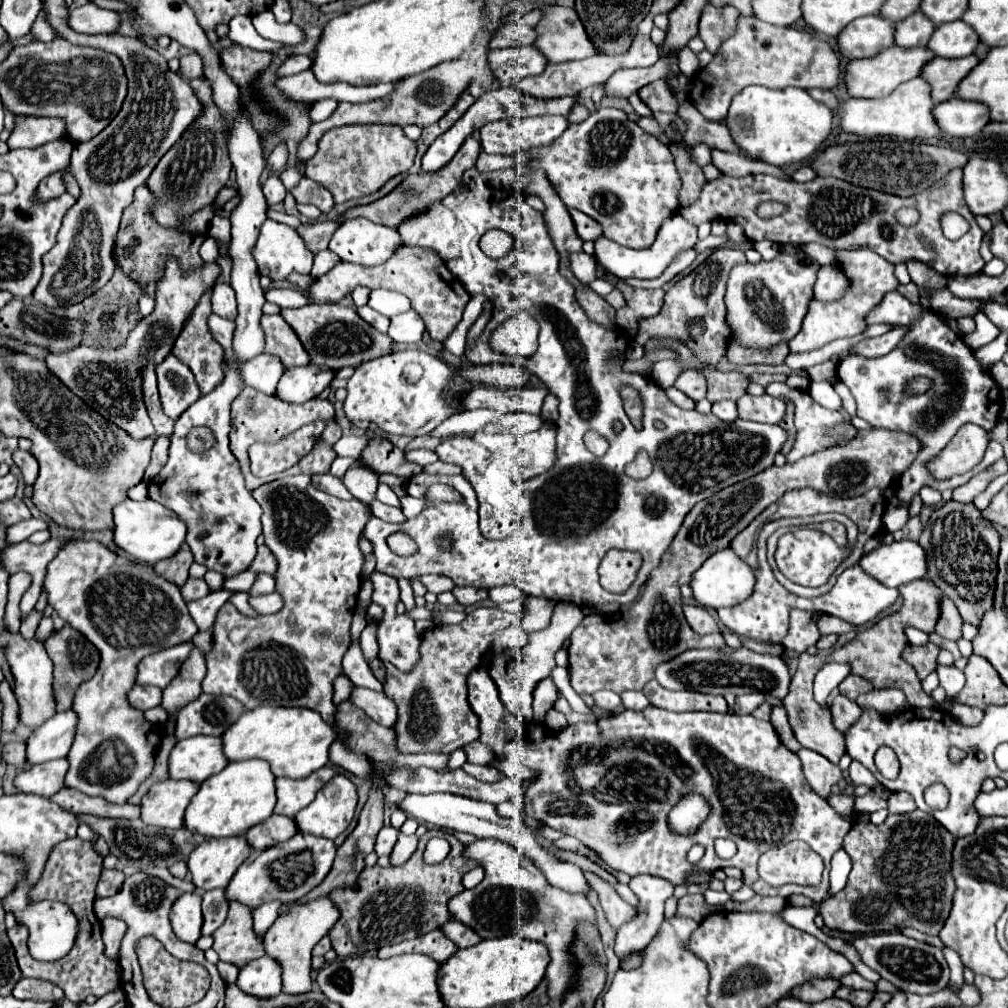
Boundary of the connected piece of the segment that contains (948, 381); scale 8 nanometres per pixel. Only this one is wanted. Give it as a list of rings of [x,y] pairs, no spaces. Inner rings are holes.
[[[893,290],[887,292],[879,306],[875,306],[867,316],[865,322],[883,322],[893,326],[905,326],[907,332],[901,338],[901,342],[885,356],[879,358],[861,358],[861,356],[847,356],[837,364],[837,376],[839,380],[853,392],[853,398],[857,402],[857,416],[869,422],[873,428],[885,428],[885,430],[901,430],[901,428],[921,428],[921,430],[901,430],[909,432],[911,436],[917,436],[925,448],[917,454],[917,460],[909,466],[907,472],[903,472],[895,486],[889,486],[885,490],[887,500],[899,500],[901,506],[911,504],[913,496],[923,488],[935,488],[939,492],[953,490],[965,482],[969,482],[975,474],[1003,458],[1003,448],[999,442],[989,442],[987,452],[979,466],[975,466],[965,476],[955,476],[953,480],[935,482],[931,474],[925,470],[925,462],[939,454],[947,442],[957,434],[957,430],[973,422],[987,432],[991,432],[999,420],[1001,412],[1001,388],[997,390],[997,382],[985,370],[975,354],[971,354],[971,348],[963,344],[961,336],[953,332],[947,324],[947,320],[933,312],[925,310],[921,304],[911,304],[901,292]],[[915,378],[929,378],[931,388],[921,394],[907,394],[909,382]],[[879,390],[889,390],[887,400],[879,398]]]

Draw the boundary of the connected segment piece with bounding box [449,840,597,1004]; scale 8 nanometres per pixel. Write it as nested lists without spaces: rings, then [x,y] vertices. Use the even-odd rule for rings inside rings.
[[[477,840],[477,842],[465,846],[465,856],[481,862],[481,866],[485,870],[485,878],[473,890],[463,890],[463,892],[459,892],[457,896],[453,896],[449,900],[449,912],[451,912],[453,920],[459,920],[459,922],[467,924],[481,938],[509,936],[509,934],[513,934],[513,928],[515,928],[517,934],[521,934],[523,938],[537,940],[537,942],[545,944],[549,948],[549,956],[551,956],[551,962],[547,966],[547,974],[545,974],[545,978],[547,978],[547,994],[553,1000],[553,1004],[561,1004],[565,994],[569,994],[573,990],[573,986],[577,984],[579,964],[577,964],[577,958],[573,954],[575,932],[577,932],[581,920],[597,924],[595,908],[589,904],[589,900],[585,896],[577,896],[573,892],[565,892],[563,888],[553,888],[545,880],[545,874],[541,872],[541,868],[537,868],[537,864],[533,864],[533,860],[529,860],[521,850],[513,848],[511,844],[501,844],[499,840]]]

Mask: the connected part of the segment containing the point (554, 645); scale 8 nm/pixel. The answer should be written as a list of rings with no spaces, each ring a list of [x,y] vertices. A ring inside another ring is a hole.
[[[559,602],[555,606],[555,612],[553,612],[553,622],[549,628],[541,630],[541,632],[531,632],[529,634],[529,642],[523,650],[505,650],[505,652],[499,652],[493,656],[491,664],[487,667],[480,666],[479,668],[485,668],[487,674],[493,678],[495,682],[495,688],[499,690],[499,698],[501,702],[505,704],[505,708],[523,718],[523,720],[531,720],[533,718],[533,710],[531,710],[531,692],[533,688],[537,686],[537,682],[541,682],[543,678],[549,676],[549,672],[553,670],[555,666],[555,652],[563,646],[563,640],[567,636],[571,636],[571,632],[577,628],[577,624],[583,620],[583,614],[581,614],[581,608],[575,606],[575,604],[569,604],[569,602]]]

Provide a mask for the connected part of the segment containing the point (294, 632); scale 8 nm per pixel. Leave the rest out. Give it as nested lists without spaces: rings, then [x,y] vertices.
[[[285,476],[273,482],[267,482],[259,488],[255,488],[251,492],[251,496],[259,502],[259,506],[263,508],[263,536],[265,536],[265,546],[269,546],[269,550],[273,552],[273,556],[277,558],[277,572],[275,572],[275,590],[283,596],[283,608],[275,614],[269,616],[243,616],[233,604],[225,604],[215,620],[215,630],[213,630],[213,650],[207,654],[207,676],[203,680],[203,692],[205,694],[223,694],[223,696],[233,696],[235,700],[239,700],[247,710],[253,710],[257,706],[297,706],[297,708],[313,708],[321,714],[321,718],[329,724],[333,724],[333,728],[337,728],[337,720],[333,720],[333,680],[341,674],[341,658],[347,652],[351,638],[349,638],[349,628],[351,628],[351,618],[353,618],[353,610],[357,606],[357,594],[361,588],[361,564],[363,564],[363,554],[359,550],[359,534],[365,528],[367,520],[371,518],[367,508],[357,502],[357,500],[339,500],[335,496],[329,496],[325,492],[319,492],[317,488],[311,486],[311,478],[309,476]]]

